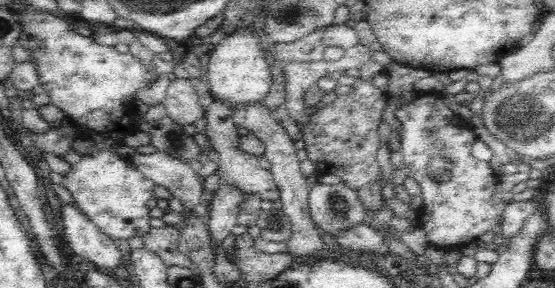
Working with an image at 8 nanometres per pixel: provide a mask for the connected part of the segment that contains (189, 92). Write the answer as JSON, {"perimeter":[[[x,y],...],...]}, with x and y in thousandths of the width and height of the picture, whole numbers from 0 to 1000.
{"perimeter":[[[310,267],[310,285],[301,306],[294,361],[301,403],[324,441],[348,438],[366,410],[359,330],[346,306],[351,288],[342,274]]]}

